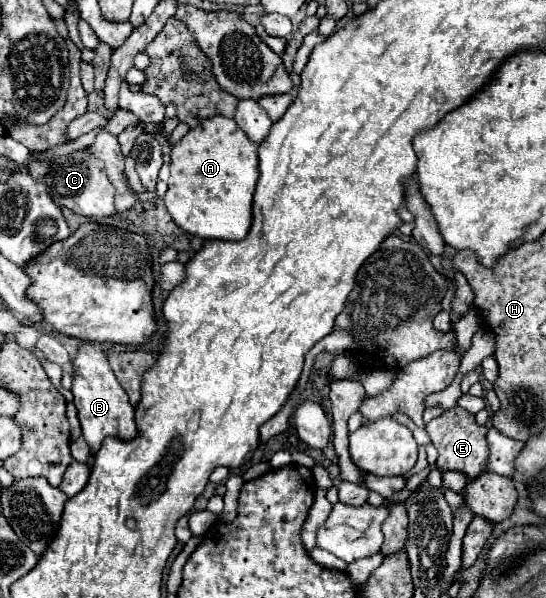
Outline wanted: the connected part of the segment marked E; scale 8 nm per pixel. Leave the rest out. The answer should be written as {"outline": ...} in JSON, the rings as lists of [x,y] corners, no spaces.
{"outline":[[[455,406],[453,410],[443,412],[441,416],[433,418],[427,426],[425,426],[431,442],[435,444],[439,458],[437,458],[437,466],[439,472],[445,474],[449,470],[455,472],[463,472],[467,476],[467,480],[475,480],[477,476],[481,476],[487,470],[487,460],[489,460],[489,444],[487,444],[487,426],[481,426],[475,422],[475,416],[469,414],[467,410],[463,410],[461,406]]]}

